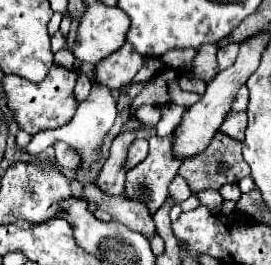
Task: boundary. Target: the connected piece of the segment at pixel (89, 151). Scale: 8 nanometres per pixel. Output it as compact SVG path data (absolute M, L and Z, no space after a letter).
M94 78L94 80L92 80L92 90L90 90L88 100L78 106L78 110L76 110L76 114L74 114L74 118L72 118L70 124L35 134L31 142L21 149L30 155L37 156L47 149L47 139L63 139L62 142L70 144L81 158L81 164L76 172L86 174L92 162L100 160L98 146L102 144L105 135L110 128L112 128L114 120L116 120L116 98L112 96L112 90L110 90L108 86L100 84L100 82Z

